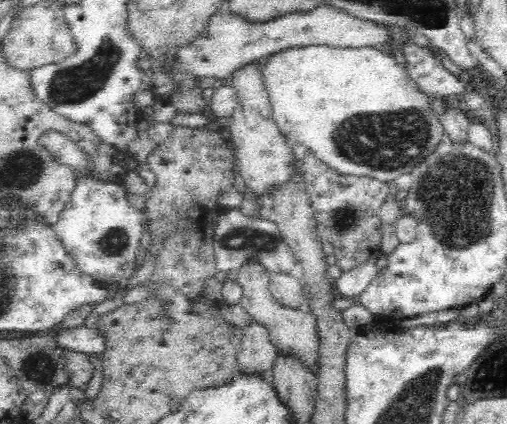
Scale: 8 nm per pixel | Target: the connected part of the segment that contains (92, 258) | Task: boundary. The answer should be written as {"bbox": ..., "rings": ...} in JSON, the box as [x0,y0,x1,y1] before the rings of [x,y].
{"bbox":[54,178,142,288],"rings":[[[81,178],[72,193],[70,202],[58,215],[54,223],[57,237],[66,248],[68,255],[76,262],[82,273],[93,277],[95,280],[114,280],[124,288],[128,285],[128,279],[132,273],[136,273],[138,263],[136,257],[140,249],[142,239],[142,219],[138,209],[134,208],[127,199],[127,191],[119,180],[102,180]]]}

